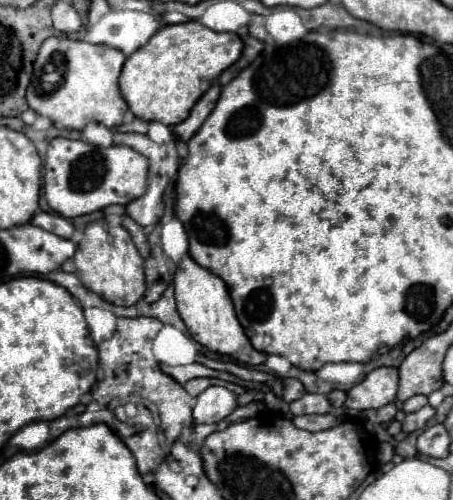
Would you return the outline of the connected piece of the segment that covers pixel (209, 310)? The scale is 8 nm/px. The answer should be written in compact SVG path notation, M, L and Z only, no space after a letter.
M186 254L178 262L178 270L174 274L174 288L176 288L178 314L184 320L190 336L198 344L206 346L212 352L228 354L228 356L232 356L238 362L248 364L248 366L258 366L258 364L262 364L266 360L266 354L254 350L252 344L248 342L248 338L246 338L246 334L244 334L244 330L242 330L242 326L240 326L240 322L236 318L228 288L216 274L212 274L206 268L202 268L200 264L196 264Z

